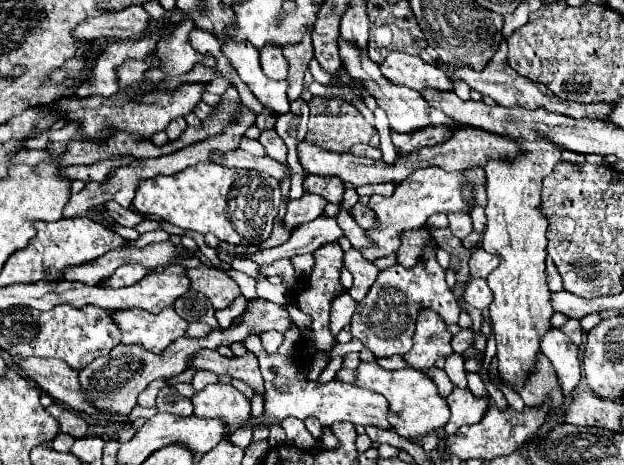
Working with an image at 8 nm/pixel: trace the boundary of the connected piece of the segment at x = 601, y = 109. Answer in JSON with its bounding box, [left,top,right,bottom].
[450,39,608,120]

